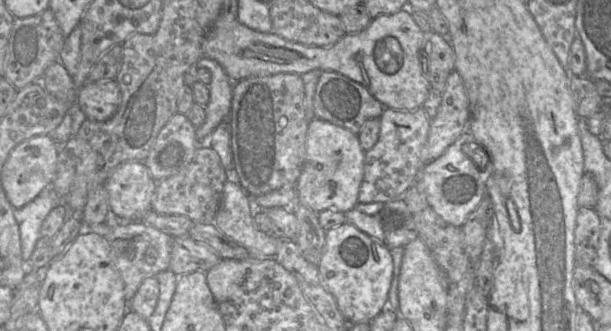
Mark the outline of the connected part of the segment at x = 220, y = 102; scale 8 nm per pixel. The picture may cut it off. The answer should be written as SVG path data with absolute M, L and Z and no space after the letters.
M202 56L196 62L197 69L204 67L210 71L211 81L207 85L209 89L210 99L205 105L206 118L204 123L196 128L196 137L200 142L207 142L212 132L223 120L229 118L229 112L232 105L233 81L228 77L222 66L215 60Z

